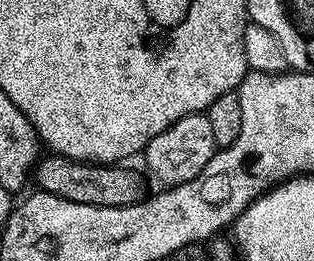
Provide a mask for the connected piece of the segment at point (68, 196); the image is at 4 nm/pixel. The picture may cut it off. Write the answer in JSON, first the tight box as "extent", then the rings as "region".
{"extent":[33,155,147,206],"region":[[[44,155],[33,170],[33,178],[42,191],[57,194],[67,201],[91,206],[125,206],[138,204],[147,190],[142,176],[129,166],[98,165],[94,162],[69,161],[64,156]]]}

